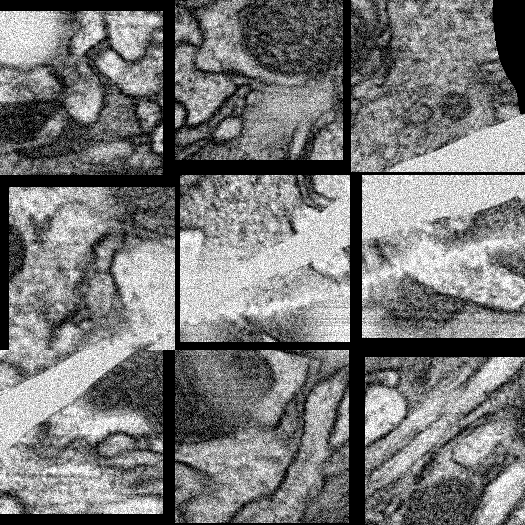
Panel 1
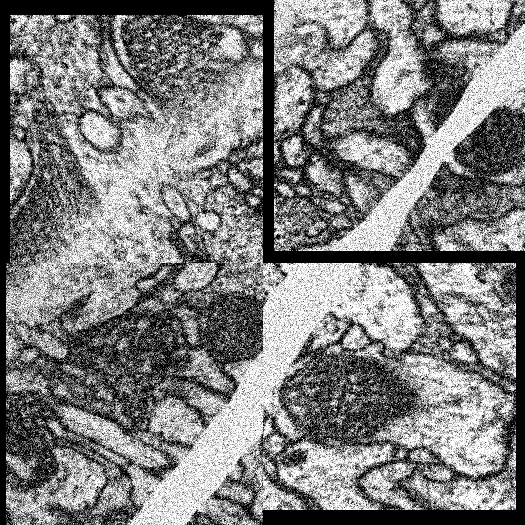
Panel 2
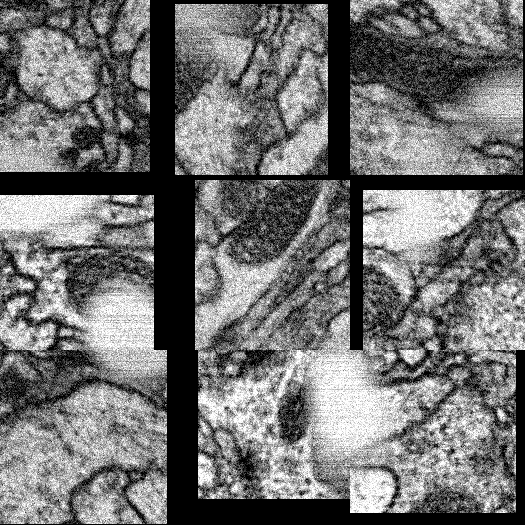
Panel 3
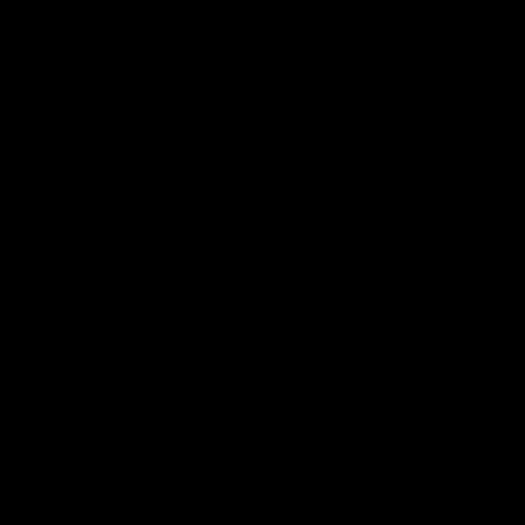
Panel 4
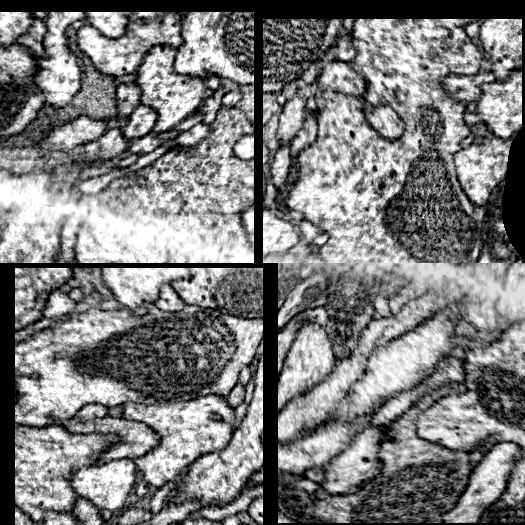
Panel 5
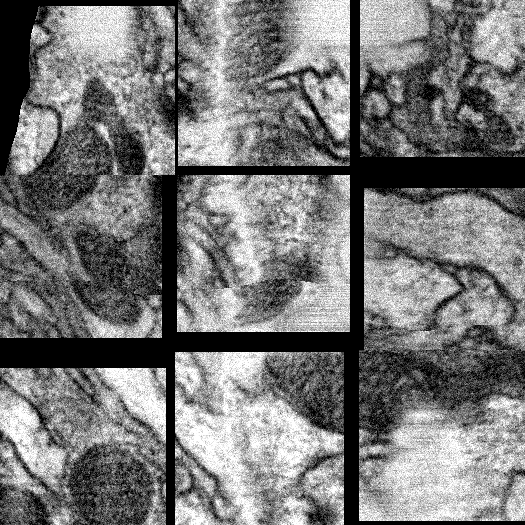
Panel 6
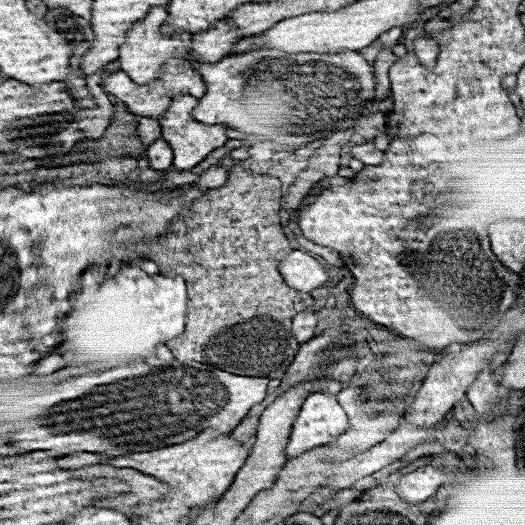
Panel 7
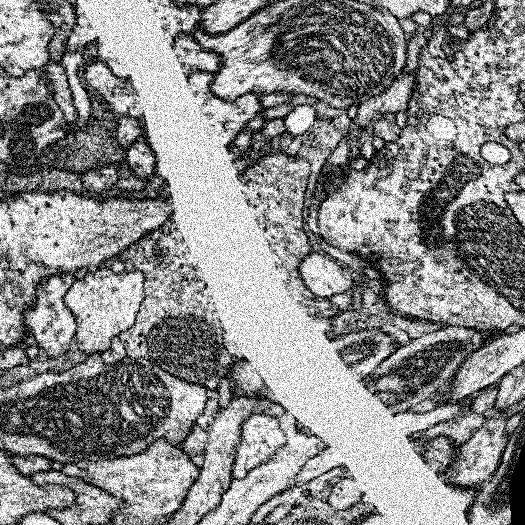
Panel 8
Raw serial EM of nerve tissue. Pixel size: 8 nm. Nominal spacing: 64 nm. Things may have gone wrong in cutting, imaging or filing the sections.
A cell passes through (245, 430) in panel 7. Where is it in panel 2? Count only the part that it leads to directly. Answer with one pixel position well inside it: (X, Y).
(274, 443)

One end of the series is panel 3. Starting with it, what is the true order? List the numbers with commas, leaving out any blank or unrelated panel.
3, 6, 8, 7, 1, 5, 2

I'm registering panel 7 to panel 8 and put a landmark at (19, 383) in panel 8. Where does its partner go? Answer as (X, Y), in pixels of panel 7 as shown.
(59, 388)

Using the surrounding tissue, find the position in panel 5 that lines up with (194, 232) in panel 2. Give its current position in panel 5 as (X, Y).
(275, 168)

